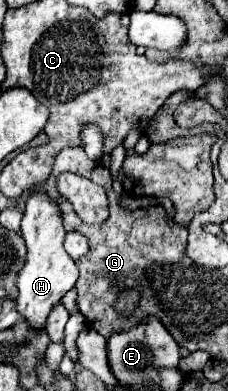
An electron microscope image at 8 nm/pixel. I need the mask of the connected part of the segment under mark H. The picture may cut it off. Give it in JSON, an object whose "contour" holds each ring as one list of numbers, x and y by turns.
{"contour":[[34,193,28,203,22,217,22,235,28,247,26,263,22,271,18,273,18,299,16,309,22,313,22,317,28,321,28,325,34,331,42,331,46,325,46,317,50,309,76,285,78,281,78,267,70,259,70,255,64,251,64,227,58,207,48,199,44,193]]}

